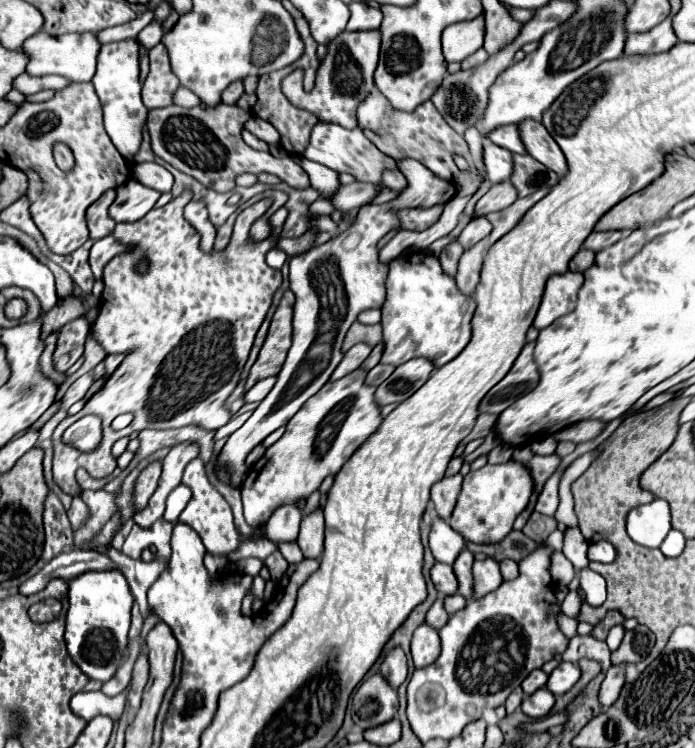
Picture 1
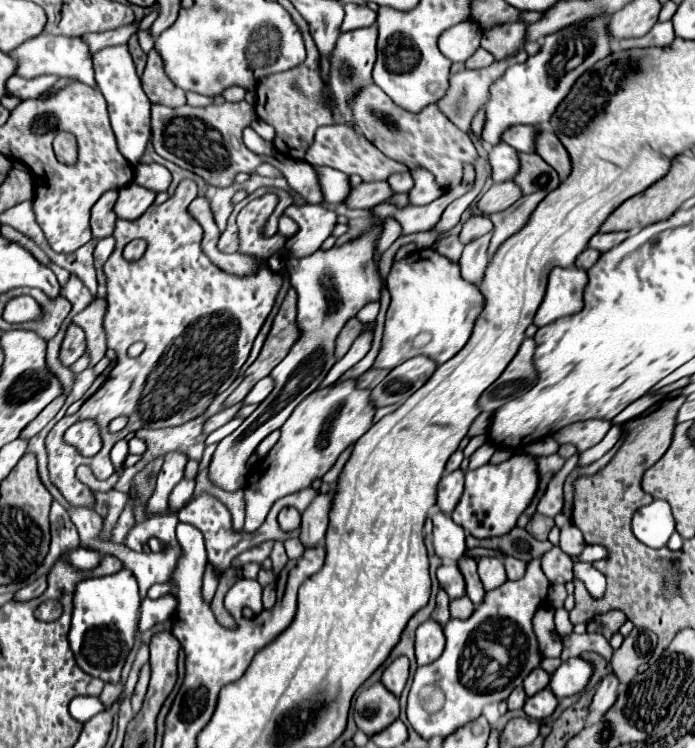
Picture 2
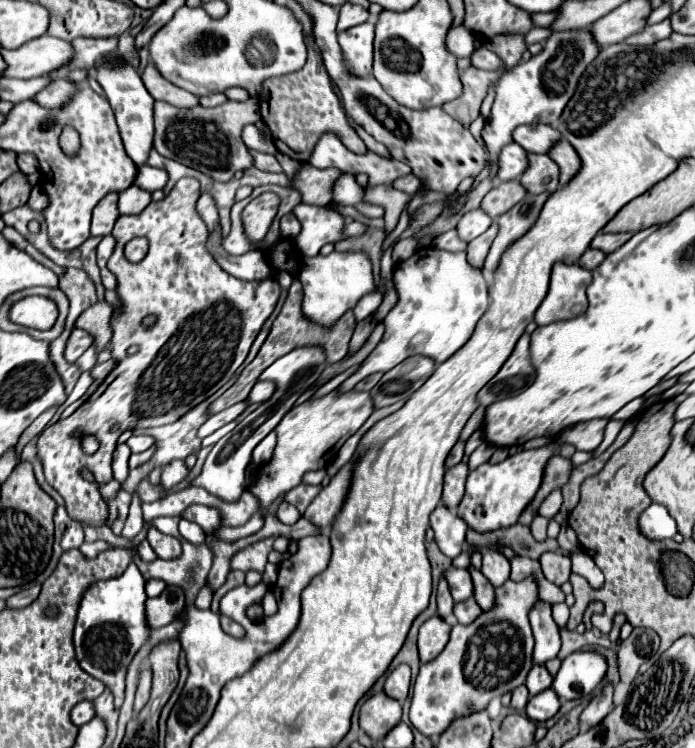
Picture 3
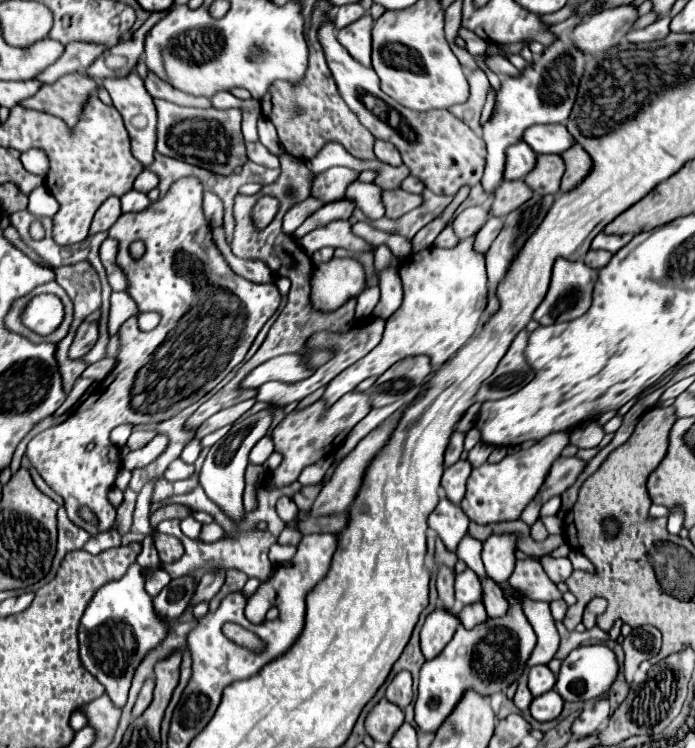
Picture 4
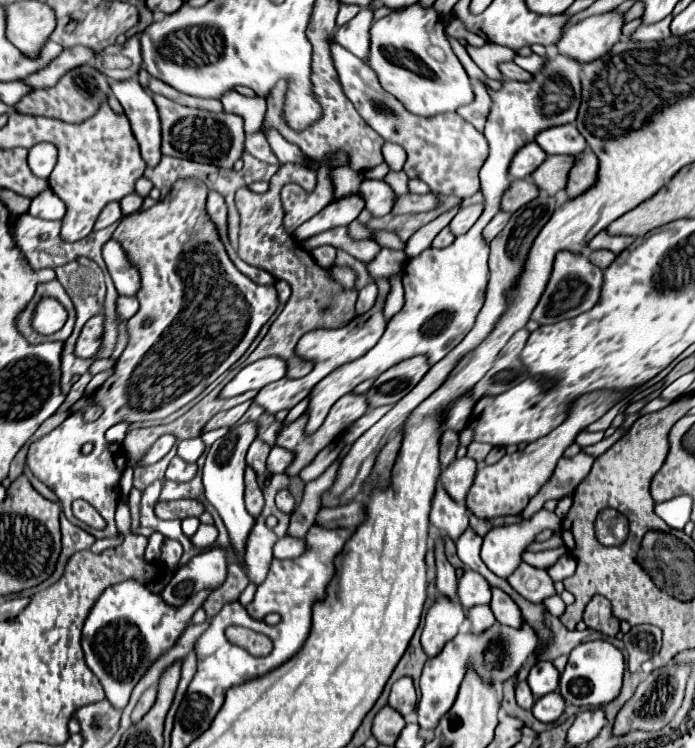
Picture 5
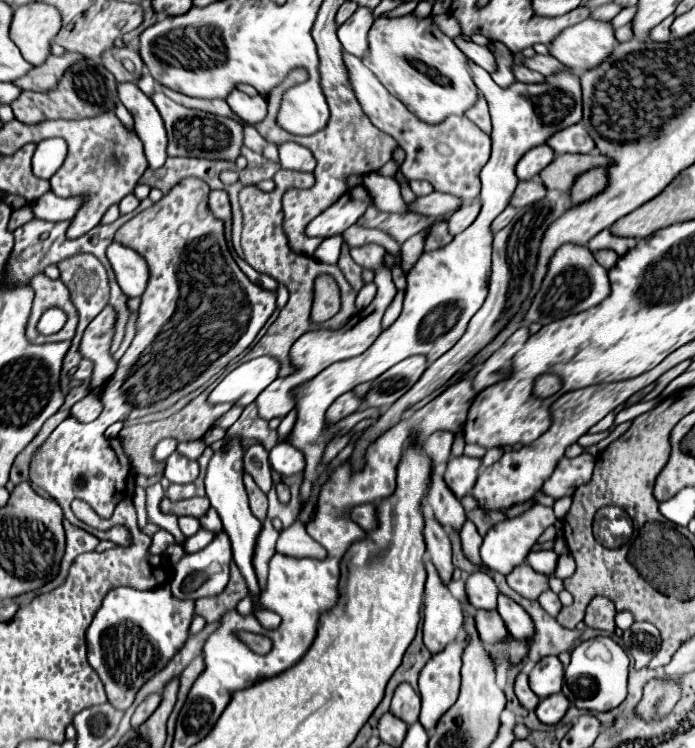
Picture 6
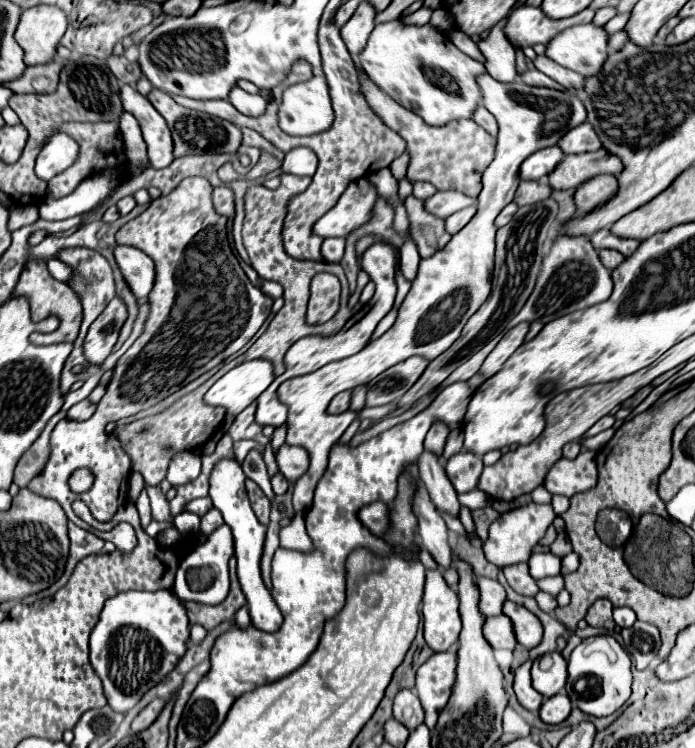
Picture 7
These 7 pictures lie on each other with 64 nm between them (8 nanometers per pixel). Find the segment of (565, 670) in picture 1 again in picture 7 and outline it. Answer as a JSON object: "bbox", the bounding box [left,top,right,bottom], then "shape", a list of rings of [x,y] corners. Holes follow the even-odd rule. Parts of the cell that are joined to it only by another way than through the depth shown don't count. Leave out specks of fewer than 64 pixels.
{"bbox":[564,636,630,718],"shape":[[[594,636],[582,640],[570,654],[568,680],[564,686],[568,698],[572,700],[572,706],[598,718],[616,712],[630,698],[630,666],[630,656],[612,636]]]}

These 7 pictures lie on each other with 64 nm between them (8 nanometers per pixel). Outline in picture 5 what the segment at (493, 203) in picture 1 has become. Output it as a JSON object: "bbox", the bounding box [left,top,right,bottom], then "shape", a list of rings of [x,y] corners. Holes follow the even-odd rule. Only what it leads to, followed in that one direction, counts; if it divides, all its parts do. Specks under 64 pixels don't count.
{"bbox":[500,180,538,212],"shape":[[[512,180],[510,188],[504,192],[500,200],[500,210],[514,212],[520,206],[528,204],[538,196],[538,188],[532,184],[532,180]]]}

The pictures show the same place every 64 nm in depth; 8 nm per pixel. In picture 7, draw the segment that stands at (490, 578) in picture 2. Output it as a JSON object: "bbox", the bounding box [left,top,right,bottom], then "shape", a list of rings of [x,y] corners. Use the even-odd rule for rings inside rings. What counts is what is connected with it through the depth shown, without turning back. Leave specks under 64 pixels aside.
{"bbox":[482,504,556,568],"shape":[[[528,504],[524,508],[516,508],[512,512],[502,514],[496,522],[492,522],[488,540],[482,544],[486,560],[498,568],[506,568],[506,566],[518,564],[518,562],[528,562],[532,548],[546,534],[546,528],[554,522],[554,518],[556,518],[556,514],[550,504]]]}

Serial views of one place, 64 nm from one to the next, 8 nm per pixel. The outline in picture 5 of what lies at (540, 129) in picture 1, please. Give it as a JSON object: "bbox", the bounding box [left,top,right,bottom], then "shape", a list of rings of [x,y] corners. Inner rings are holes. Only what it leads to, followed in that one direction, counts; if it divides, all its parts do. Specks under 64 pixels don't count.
{"bbox":[566,150,598,196],"shape":[[[584,150],[580,154],[574,156],[574,166],[568,174],[568,184],[566,184],[566,194],[578,196],[580,192],[588,190],[588,186],[592,186],[596,182],[596,168],[598,168],[598,160],[596,154],[592,150]]]}

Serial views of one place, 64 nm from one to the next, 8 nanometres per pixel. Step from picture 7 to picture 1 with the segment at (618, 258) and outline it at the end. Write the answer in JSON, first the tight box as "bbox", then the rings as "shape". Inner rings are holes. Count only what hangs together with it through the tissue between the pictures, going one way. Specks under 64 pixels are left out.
{"bbox":[568,248,594,272],"shape":[[[582,248],[582,250],[580,250],[580,252],[570,260],[568,268],[570,268],[572,272],[584,272],[586,268],[592,266],[592,260],[594,260],[594,252]]]}

